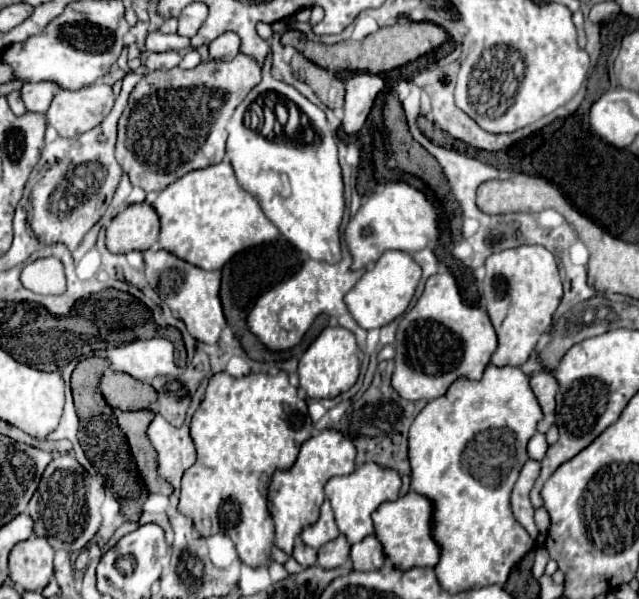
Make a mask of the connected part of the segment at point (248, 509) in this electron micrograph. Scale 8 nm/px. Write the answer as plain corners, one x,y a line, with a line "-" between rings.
281,371
279,375
251,373
241,379
231,377
227,373
213,375
205,397
191,421
191,437
197,447
197,461
183,475
179,511
193,519
195,529
201,537
211,537
215,533
225,533
227,537
231,537
237,547
239,559
247,567
267,567
275,541
275,527
265,503
265,495
273,473
279,469
293,467
301,445
311,435
313,421
307,413
307,403
299,397
297,387
289,383
285,371

